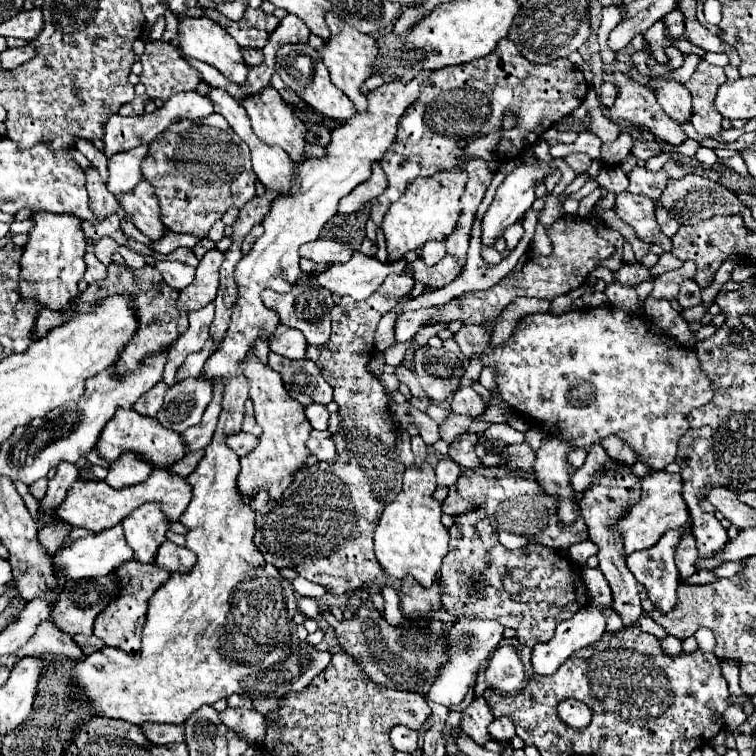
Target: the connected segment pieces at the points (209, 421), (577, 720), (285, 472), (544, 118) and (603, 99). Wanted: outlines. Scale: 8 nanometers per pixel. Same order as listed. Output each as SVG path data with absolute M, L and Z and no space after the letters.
M214 382L214 398L212 398L212 402L208 404L208 408L204 412L202 422L196 424L196 426L190 426L188 430L182 432L182 440L184 440L188 452L202 450L210 444L216 420L218 420L220 410L222 410L220 404L222 404L222 382Z
M566 700L558 704L558 716L562 722L568 722L568 726L584 728L590 722L590 708L578 700Z
M254 352L248 354L246 358L246 364L242 364L242 372L244 376L248 378L248 388L250 388L250 400L254 402L254 412L256 412L256 420L262 428L262 436L260 436L260 442L258 446L254 448L254 452L250 452L250 456L244 456L240 458L240 464L242 464L242 470L240 470L240 476L238 476L238 486L244 494L258 494L260 490L266 490L270 494L270 498L278 498L278 494L282 494L286 490L286 486L290 484L292 476L296 470L300 470L306 462L306 458L310 456L310 450L306 450L306 438L310 438L310 424L306 422L306 416L302 414L302 404L294 402L288 394L286 394L286 388L282 386L282 380L280 376L270 370L266 364L260 364L258 358L254 356Z
M504 38L498 42L492 54L466 62L462 66L448 66L442 70L430 72L428 80L420 86L418 100L406 110L400 118L396 140L390 150L382 156L382 170L388 176L388 188L384 194L374 198L370 218L376 228L382 228L382 218L392 202L396 202L406 184L410 184L418 176L430 176L438 170L454 170L454 166L462 166L468 172L466 192L462 196L462 216L458 226L450 238L446 238L448 254L456 256L460 264L466 262L470 228L476 216L476 210L484 198L484 192L494 178L490 168L482 158L474 158L470 162L462 162L462 148L458 146L460 138L474 140L488 132L496 132L502 128L502 120L510 114L516 116L516 126L504 132L496 158L504 162L504 158L522 156L528 148L532 148L548 128L552 128L560 118L572 114L586 98L588 82L584 74L570 64L566 58L558 58L550 64L530 64L518 48Z
M602 82L602 86L600 86L600 104L606 106L606 108L610 108L614 104L616 96L618 96L616 86L610 84L610 82Z

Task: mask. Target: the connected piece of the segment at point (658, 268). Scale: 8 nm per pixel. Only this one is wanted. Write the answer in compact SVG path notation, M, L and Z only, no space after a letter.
M664 252L658 258L658 262L656 262L656 266L652 270L654 270L654 276L658 276L662 272L668 272L668 270L674 270L674 268L680 268L680 266L682 266L682 262L676 256L672 256L670 252Z

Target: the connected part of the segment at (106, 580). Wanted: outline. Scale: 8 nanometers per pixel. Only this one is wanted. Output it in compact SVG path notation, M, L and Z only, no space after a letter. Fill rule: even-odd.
M108 574L104 578L90 578L90 580L78 580L78 582L68 582L68 588L62 590L58 600L54 602L54 608L50 612L52 622L66 634L92 634L92 626L96 616L120 596L120 584L116 574Z

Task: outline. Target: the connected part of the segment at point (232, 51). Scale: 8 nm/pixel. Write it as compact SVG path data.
M186 16L184 20L178 22L178 48L182 50L182 54L186 54L188 58L206 62L210 66L214 66L216 70L220 70L228 80L232 82L244 82L248 68L244 64L242 58L242 48L236 44L236 40L220 26L216 24L212 18L200 16L200 18L190 18Z

